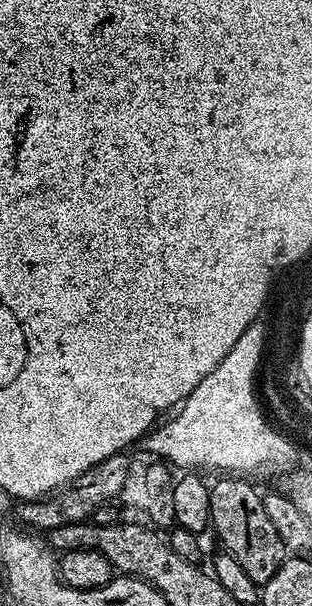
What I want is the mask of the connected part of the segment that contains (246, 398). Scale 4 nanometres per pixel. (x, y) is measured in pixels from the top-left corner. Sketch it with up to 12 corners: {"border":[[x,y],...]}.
{"border":[[246,328],[176,419],[155,458],[182,471],[291,468],[250,376]]}

